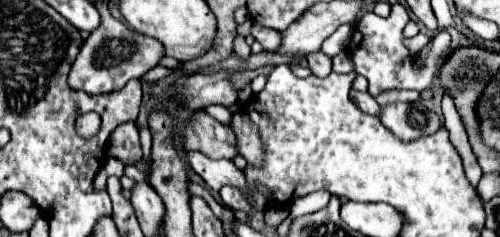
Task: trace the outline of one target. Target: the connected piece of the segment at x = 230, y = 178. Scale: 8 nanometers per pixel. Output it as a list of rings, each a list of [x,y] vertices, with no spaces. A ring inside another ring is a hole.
[[[186,151],[186,161],[194,169],[194,173],[198,173],[206,181],[206,185],[212,191],[220,191],[224,185],[234,185],[240,189],[246,187],[244,173],[230,159],[214,161],[214,159],[202,155],[200,151]]]

